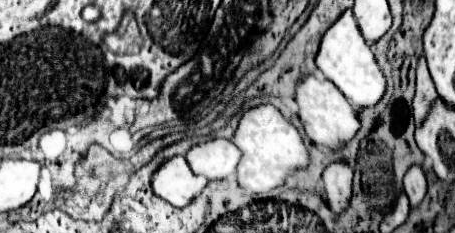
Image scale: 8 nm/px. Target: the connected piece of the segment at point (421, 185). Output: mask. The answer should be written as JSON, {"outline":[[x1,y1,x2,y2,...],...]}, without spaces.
{"outline":[[413,165,413,167,407,171,403,185,405,185,405,195,407,195,409,203,411,203,411,207,413,207,413,209,419,207,421,201,425,199,425,195,427,195,427,179,425,179,423,169,417,167,417,165]]}

